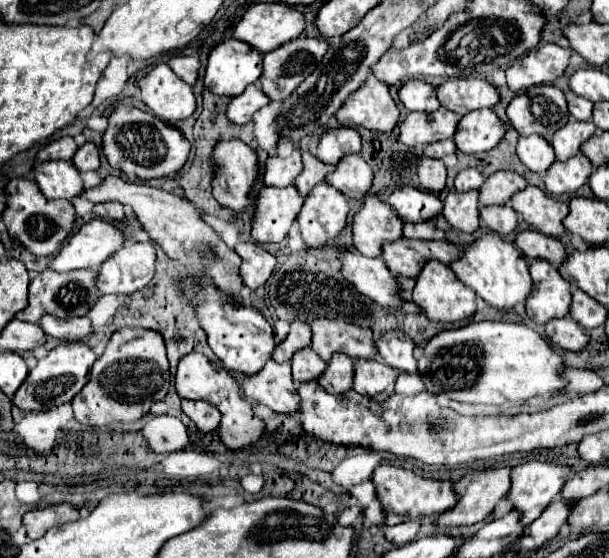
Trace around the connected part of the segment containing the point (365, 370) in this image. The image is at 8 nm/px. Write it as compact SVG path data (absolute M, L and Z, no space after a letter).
M354 361L354 391L362 393L374 401L386 401L386 397L394 395L394 383L400 371L390 369L380 361Z

